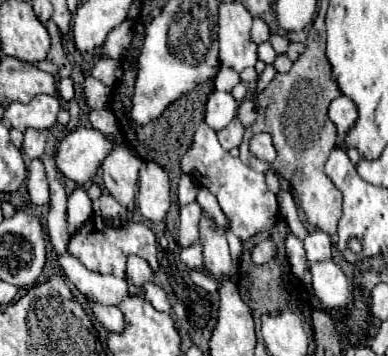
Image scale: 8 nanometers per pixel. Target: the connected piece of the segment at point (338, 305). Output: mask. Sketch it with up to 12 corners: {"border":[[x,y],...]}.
{"border":[[333,260],[311,266],[313,292],[329,310],[351,302],[349,282]]}

